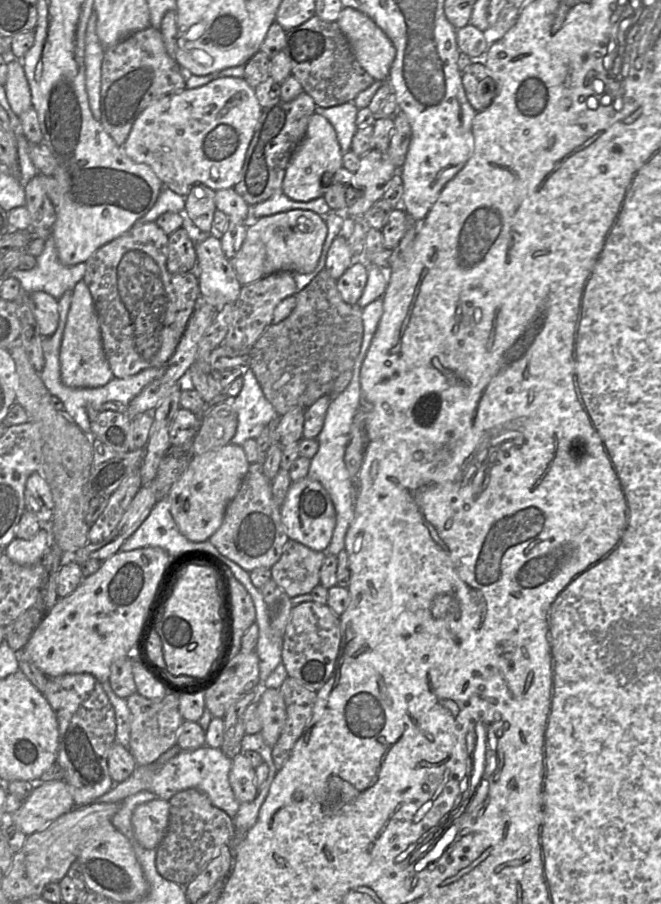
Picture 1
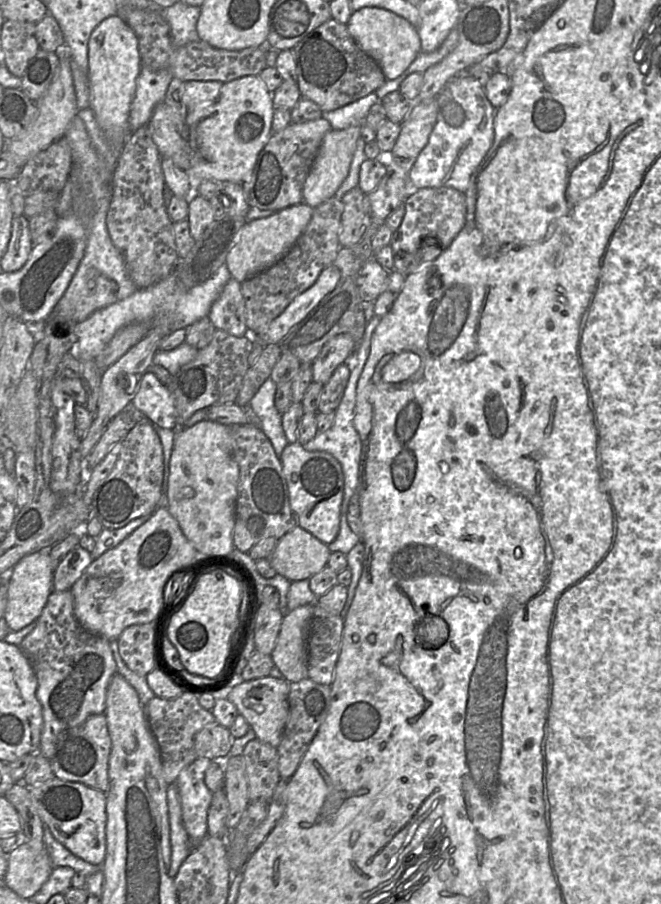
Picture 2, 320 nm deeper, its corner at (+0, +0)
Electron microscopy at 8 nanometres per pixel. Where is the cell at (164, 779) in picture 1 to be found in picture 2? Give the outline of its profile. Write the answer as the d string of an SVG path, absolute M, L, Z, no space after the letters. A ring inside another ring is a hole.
M197 758L184 767L177 779L183 825L192 843L199 844L207 836L208 810L213 793L205 784L205 771L213 761Z

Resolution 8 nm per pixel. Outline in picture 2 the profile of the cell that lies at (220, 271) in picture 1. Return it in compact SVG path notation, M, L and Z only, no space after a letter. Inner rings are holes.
M233 277L226 283L207 315L214 327L233 336L243 337L248 328L241 283Z

